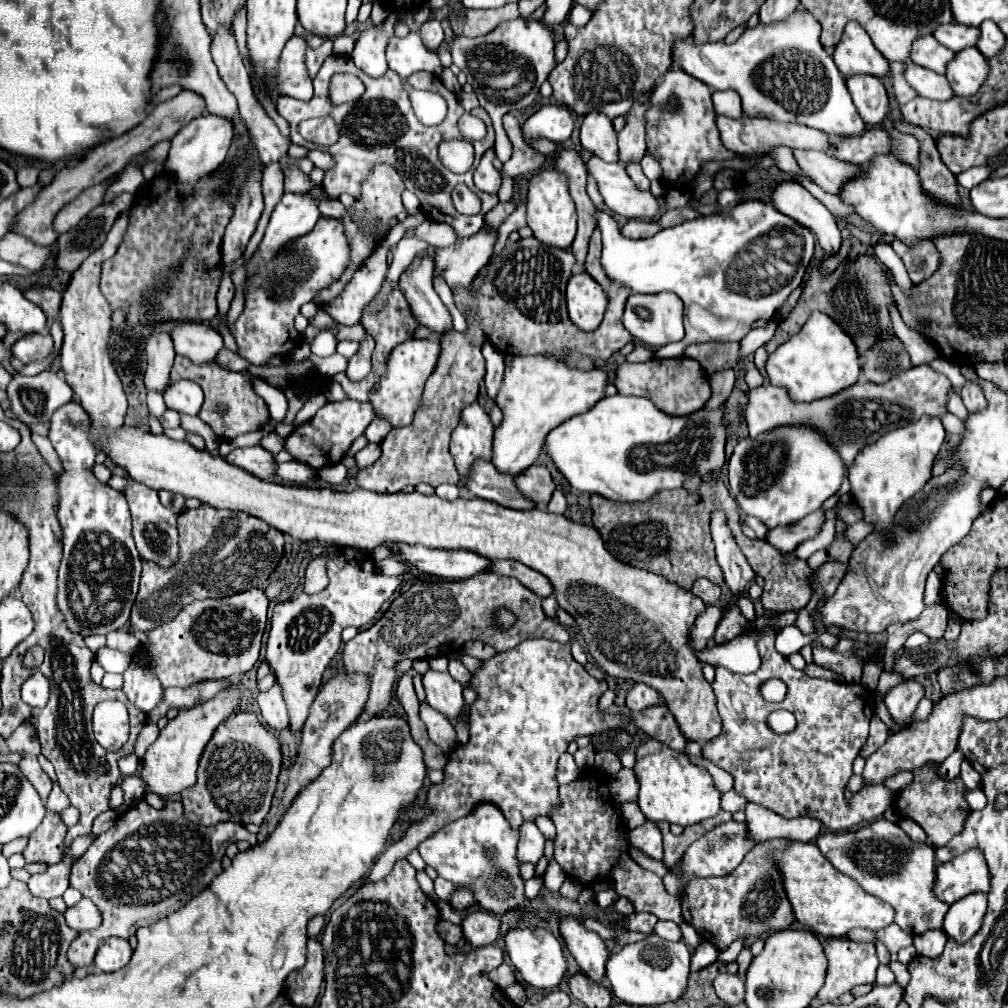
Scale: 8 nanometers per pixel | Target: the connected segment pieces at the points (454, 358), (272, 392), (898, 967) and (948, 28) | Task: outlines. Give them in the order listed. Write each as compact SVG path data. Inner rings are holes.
M468 314L468 334L448 332L442 338L442 354L436 366L436 372L428 378L428 384L424 388L424 408L416 412L416 420L410 426L404 428L392 428L390 434L382 440L382 456L362 472L358 472L356 482L360 488L372 490L372 492L400 492L404 486L426 482L430 486L440 484L458 484L458 472L452 460L452 454L448 450L450 434L460 422L460 414L468 404L474 404L478 400L480 382L484 380L484 356L480 352L480 346L476 342L484 344L486 336L482 328L478 328L476 316Z
M254 380L254 390L256 390L258 396L262 396L266 400L272 420L282 422L284 416L286 416L286 410L288 410L288 400L286 400L284 392L280 388L266 384L264 380Z
M892 960L888 966L890 966L890 970L894 972L896 982L898 982L900 986L906 986L906 984L908 984L908 970L906 970L906 966L900 964L898 960Z
M942 24L940 28L936 28L934 38L944 44L946 48L954 50L954 52L962 52L964 48L976 46L978 38L980 38L980 30L978 28L964 28L964 24Z

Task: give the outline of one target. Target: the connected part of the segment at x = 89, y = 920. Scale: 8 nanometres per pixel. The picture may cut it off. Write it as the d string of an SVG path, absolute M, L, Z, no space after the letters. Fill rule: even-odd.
M82 898L72 908L67 908L64 916L66 916L66 924L76 928L78 932L84 932L87 929L86 924L89 924L88 929L90 929L92 926L101 924L102 920L100 911L92 900L88 900L88 898Z

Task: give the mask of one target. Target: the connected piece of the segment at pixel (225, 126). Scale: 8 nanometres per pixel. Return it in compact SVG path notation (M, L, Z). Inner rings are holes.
M204 114L196 120L192 120L188 126L184 126L174 138L172 138L172 148L166 160L166 170L172 172L180 182L192 182L200 180L202 176L214 172L216 168L222 166L226 160L228 148L234 140L234 122L216 114Z

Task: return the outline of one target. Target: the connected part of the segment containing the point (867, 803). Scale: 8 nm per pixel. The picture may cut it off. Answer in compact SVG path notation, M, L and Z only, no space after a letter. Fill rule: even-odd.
M762 636L758 648L760 648L762 666L754 674L744 676L744 674L732 674L726 668L716 668L716 680L712 688L718 698L718 712L722 716L724 728L714 740L704 744L702 756L710 758L716 766L724 768L734 776L734 790L738 794L742 794L746 800L762 804L764 808L770 808L782 818L810 816L832 832L848 830L858 826L860 822L880 818L882 812L894 800L894 792L890 792L883 784L865 787L849 800L844 796L848 778L852 774L852 762L868 738L868 722L874 708L874 694L862 684L844 684L844 682L810 678L804 672L792 668L786 656L776 652L774 636ZM768 678L780 678L788 684L788 696L780 704L768 704L758 694L758 686L762 686ZM796 696L812 696L812 712L804 712L804 700L796 700ZM778 708L792 712L796 718L802 718L802 722L798 722L788 736L776 736L766 724L766 716L770 714L770 710Z

